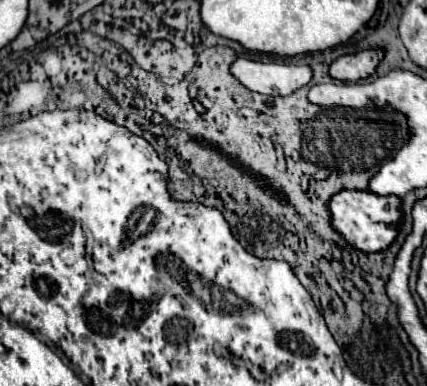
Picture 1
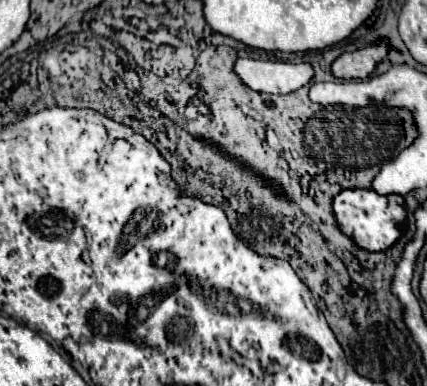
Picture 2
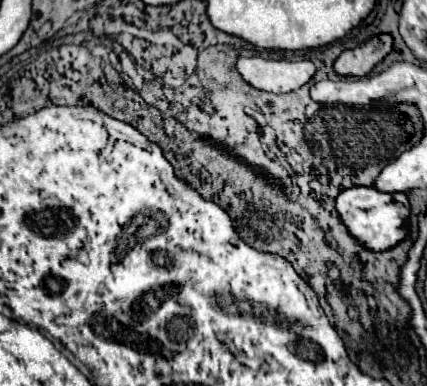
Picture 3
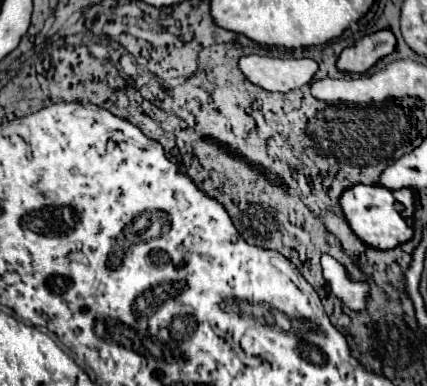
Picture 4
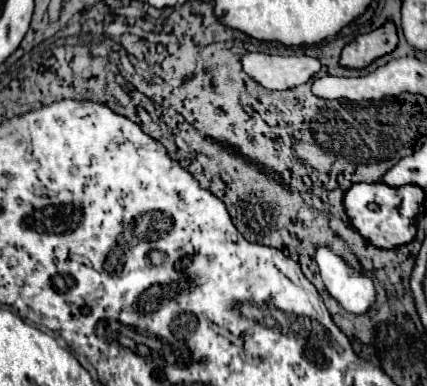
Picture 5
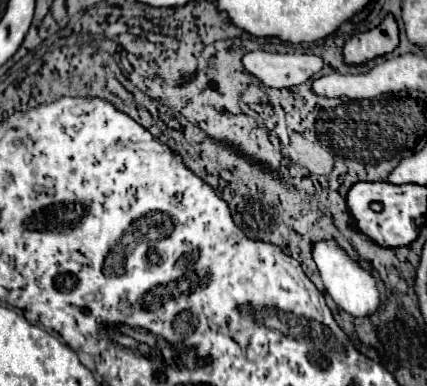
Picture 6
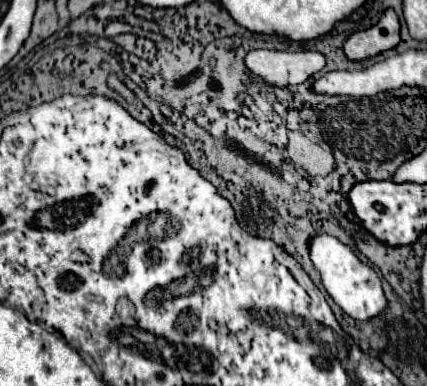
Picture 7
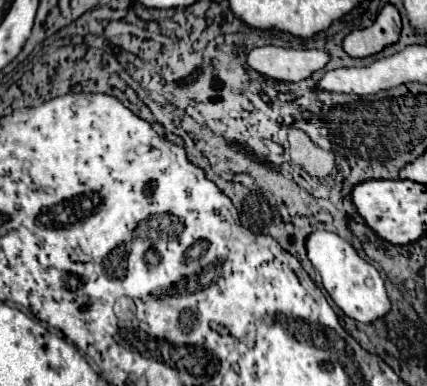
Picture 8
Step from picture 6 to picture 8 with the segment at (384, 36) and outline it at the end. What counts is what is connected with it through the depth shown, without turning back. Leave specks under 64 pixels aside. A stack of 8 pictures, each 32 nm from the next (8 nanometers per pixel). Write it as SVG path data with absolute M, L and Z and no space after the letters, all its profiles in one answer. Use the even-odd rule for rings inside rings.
M386 4L378 12L378 16L370 28L352 30L344 38L344 50L354 58L372 56L372 54L380 52L382 48L398 42L400 28L402 28L402 20L400 20L398 8L394 4Z

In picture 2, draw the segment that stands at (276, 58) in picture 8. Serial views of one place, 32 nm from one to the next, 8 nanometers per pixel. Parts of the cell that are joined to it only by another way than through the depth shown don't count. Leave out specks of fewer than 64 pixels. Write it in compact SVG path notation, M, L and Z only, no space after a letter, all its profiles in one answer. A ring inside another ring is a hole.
M238 58L234 66L240 80L258 92L268 94L290 94L314 76L314 68L308 62L276 62L276 60L254 60Z

